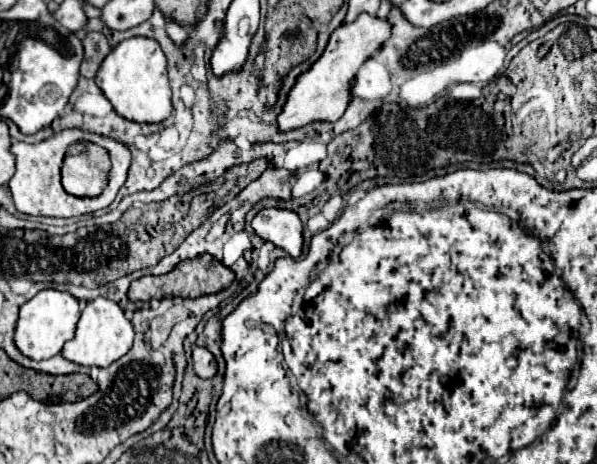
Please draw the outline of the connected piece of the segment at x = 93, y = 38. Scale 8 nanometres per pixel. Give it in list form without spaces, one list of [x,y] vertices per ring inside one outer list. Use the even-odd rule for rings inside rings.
[[[87,31],[85,39],[83,39],[83,49],[85,49],[85,57],[81,63],[81,75],[93,77],[97,73],[99,65],[103,63],[103,59],[109,55],[111,45],[107,43],[107,37],[103,33]]]

